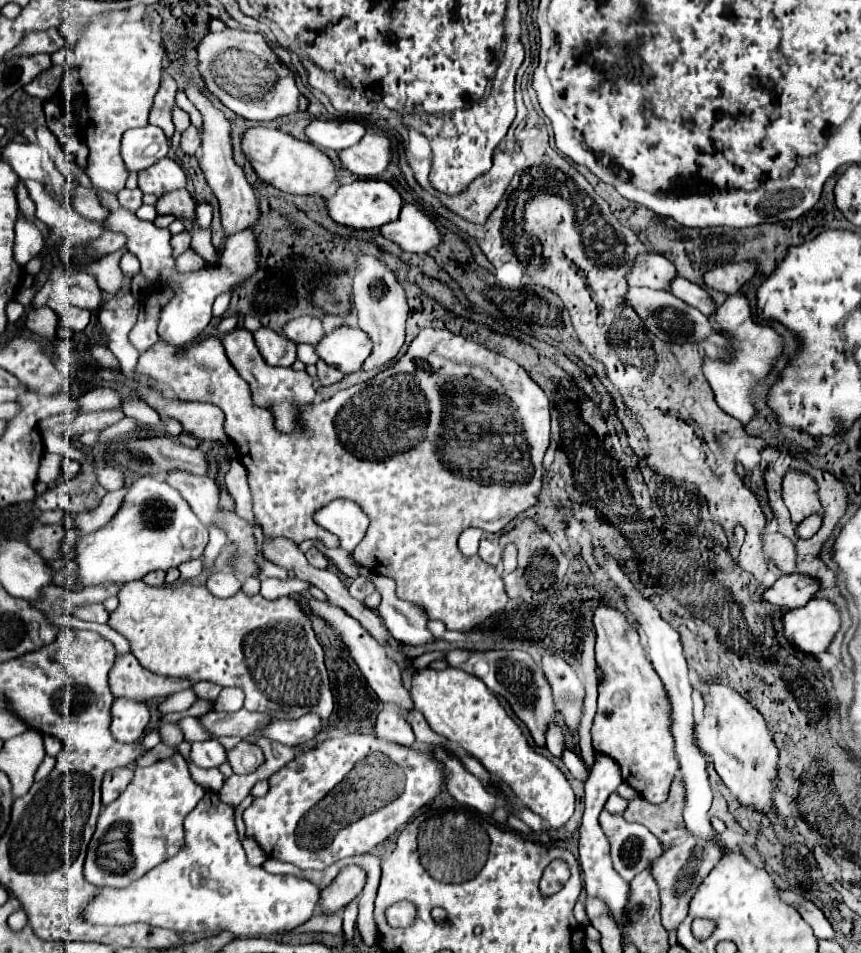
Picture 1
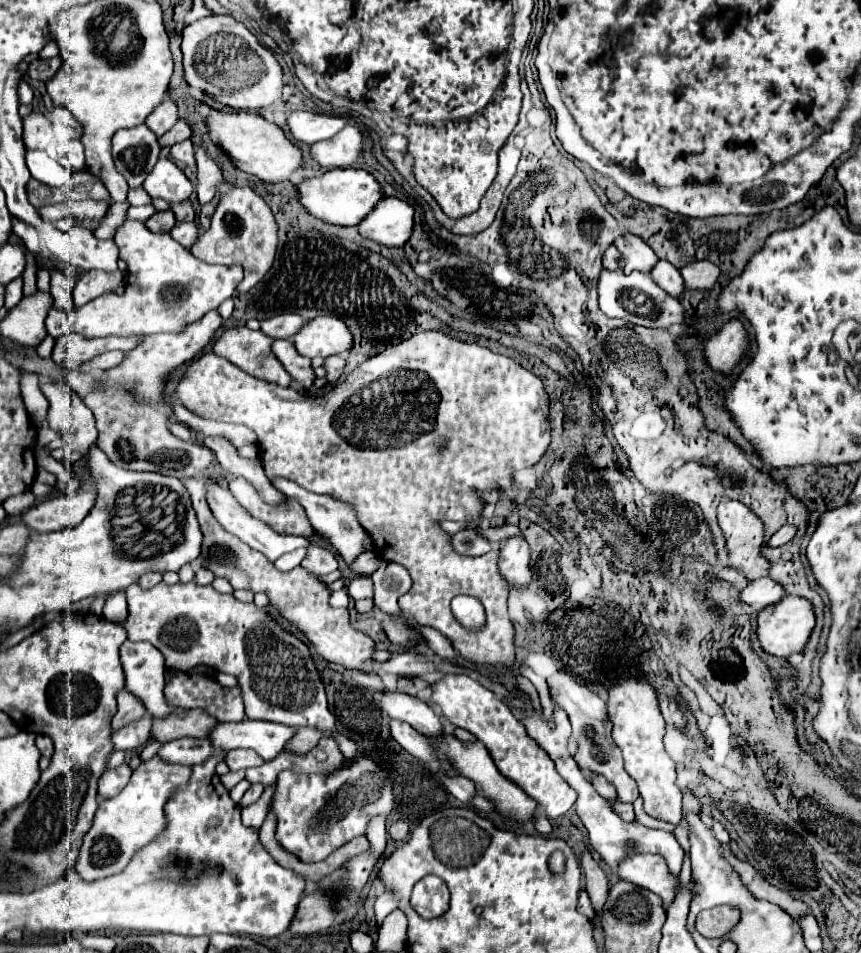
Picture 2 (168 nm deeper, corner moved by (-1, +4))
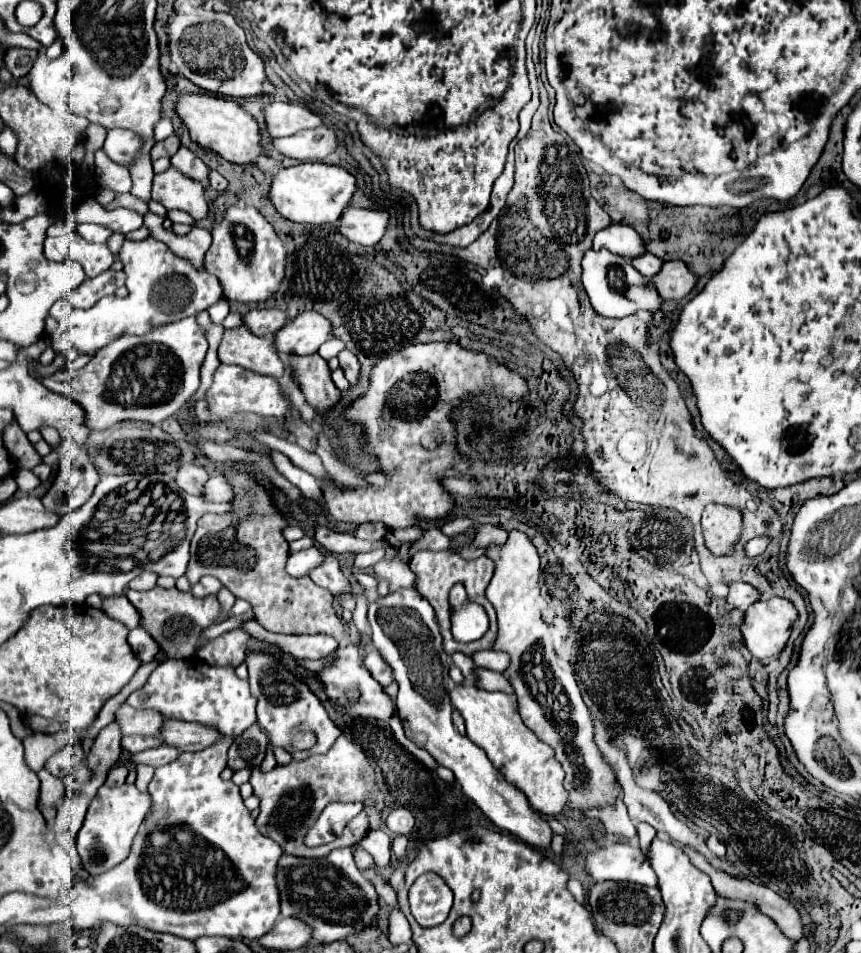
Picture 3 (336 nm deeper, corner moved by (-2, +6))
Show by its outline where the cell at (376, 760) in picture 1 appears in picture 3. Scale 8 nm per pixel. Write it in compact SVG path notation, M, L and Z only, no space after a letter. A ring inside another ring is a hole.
M330 803L322 811L318 821L310 827L306 835L306 845L318 847L334 841L346 827L346 823L360 813L360 809L362 809L362 803Z

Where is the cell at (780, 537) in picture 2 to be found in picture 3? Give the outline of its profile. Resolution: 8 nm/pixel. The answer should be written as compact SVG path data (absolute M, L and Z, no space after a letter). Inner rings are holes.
M754 537L744 545L744 555L746 557L756 557L764 551L766 545L768 545L768 537Z

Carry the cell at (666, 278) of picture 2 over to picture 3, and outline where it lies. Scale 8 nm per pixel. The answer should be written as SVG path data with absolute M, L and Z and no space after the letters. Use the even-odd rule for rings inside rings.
M646 253L646 255L638 255L632 259L632 267L640 273L640 275L646 275L646 277L652 277L654 273L660 271L662 267L662 259L654 257L652 253Z

